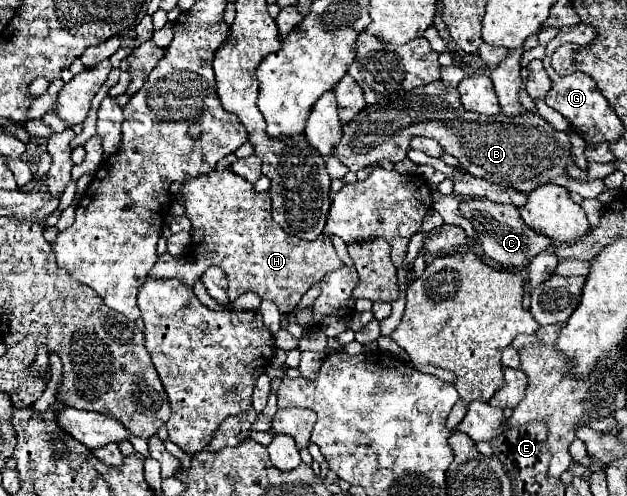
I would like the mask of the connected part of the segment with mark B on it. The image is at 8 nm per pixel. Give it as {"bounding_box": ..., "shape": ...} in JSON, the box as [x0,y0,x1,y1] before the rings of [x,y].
{"bounding_box":[333,81,571,193],"shape":[[[433,81],[399,99],[375,103],[359,111],[359,117],[343,125],[343,137],[335,145],[333,155],[351,171],[359,171],[383,159],[397,163],[397,147],[409,149],[409,141],[419,135],[439,141],[445,153],[453,155],[469,175],[503,187],[521,189],[523,193],[531,193],[549,179],[563,175],[567,171],[567,161],[571,161],[569,135],[555,131],[539,115],[527,111],[519,121],[511,121],[511,117],[501,117],[501,121],[497,121],[495,117],[463,111],[459,105],[459,91],[445,87],[441,81]]]}

